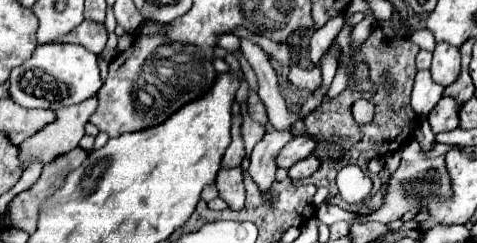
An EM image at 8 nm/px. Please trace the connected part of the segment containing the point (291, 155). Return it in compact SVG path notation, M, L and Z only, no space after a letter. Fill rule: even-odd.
M296 136L276 158L276 166L280 168L290 168L298 160L310 156L316 150L318 142L312 136Z

